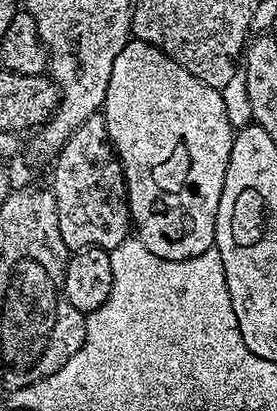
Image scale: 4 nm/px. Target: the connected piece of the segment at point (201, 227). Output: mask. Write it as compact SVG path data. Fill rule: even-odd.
M130 40L126 44L126 48L122 48L122 52L118 52L118 56L114 56L114 68L110 68L110 80L106 84L106 96L104 97L104 104L102 113L106 120L106 128L108 135L112 141L112 147L115 148L117 156L120 157L120 163L124 169L124 183L128 189L128 207L132 213L132 224L134 227L135 237L142 240L142 244L146 244L146 248L150 248L150 252L154 252L154 256L158 256L167 262L185 262L194 256L202 256L202 252L213 249L216 240L216 217L218 216L218 200L222 200L222 184L226 184L226 164L230 164L230 148L232 147L232 139L234 137L234 127L227 118L226 104L223 103L223 96L221 91L210 88L206 84L202 84L202 80L198 80L190 72L186 72L186 68L182 68L173 60L169 54L164 54L157 46L151 46L145 42L137 42Z

